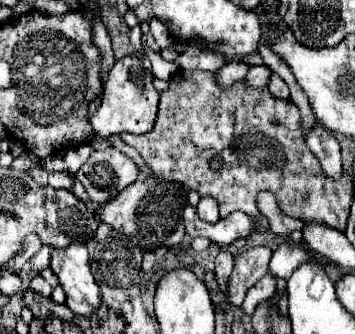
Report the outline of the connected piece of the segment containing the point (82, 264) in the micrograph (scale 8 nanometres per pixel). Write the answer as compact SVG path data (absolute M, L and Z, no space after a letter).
M69 245L69 249L55 249L51 253L51 269L67 295L65 305L79 317L91 317L101 305L101 293L91 275L87 247Z

